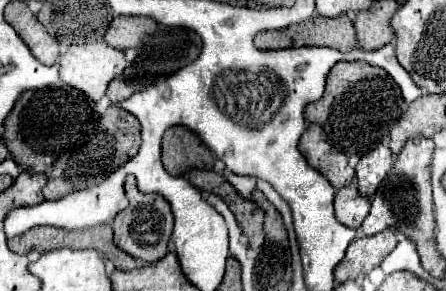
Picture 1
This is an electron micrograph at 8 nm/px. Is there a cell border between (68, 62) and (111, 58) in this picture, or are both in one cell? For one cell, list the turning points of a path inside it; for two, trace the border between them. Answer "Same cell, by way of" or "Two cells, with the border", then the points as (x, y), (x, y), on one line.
Same cell, by way of (89, 64)

